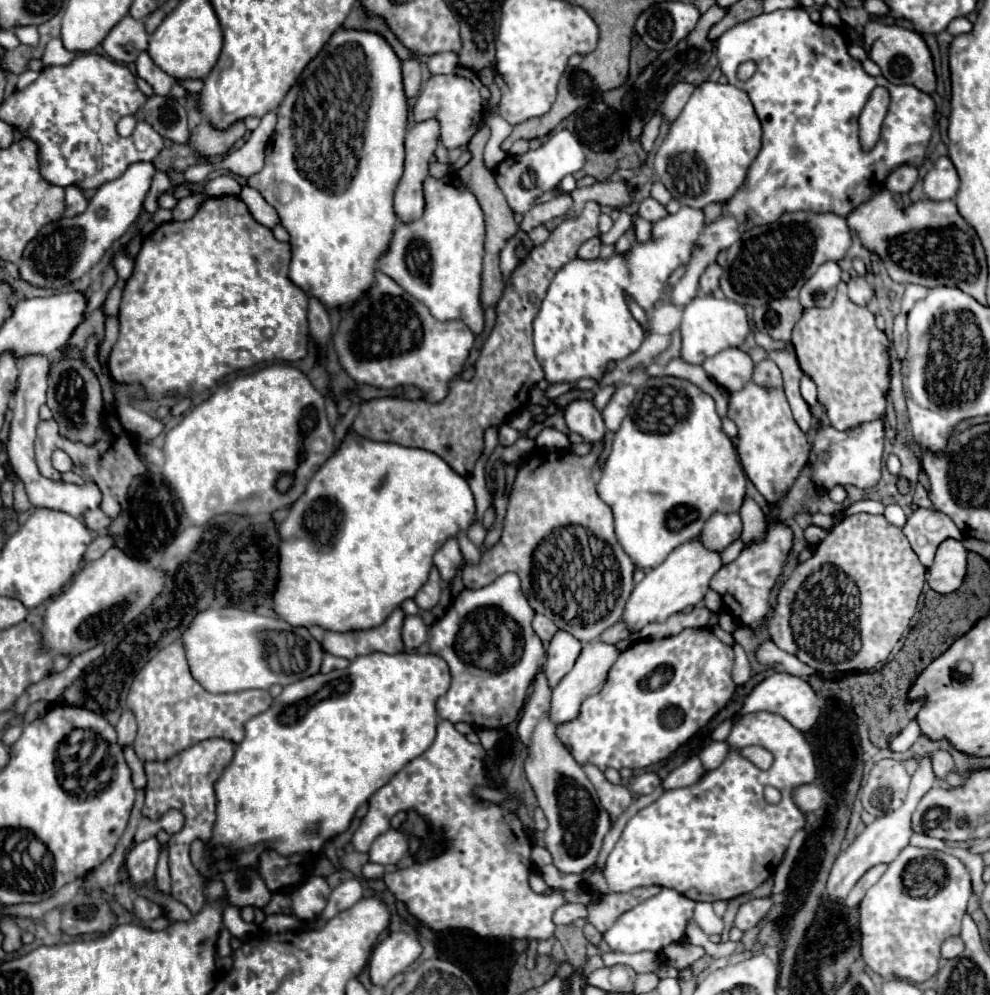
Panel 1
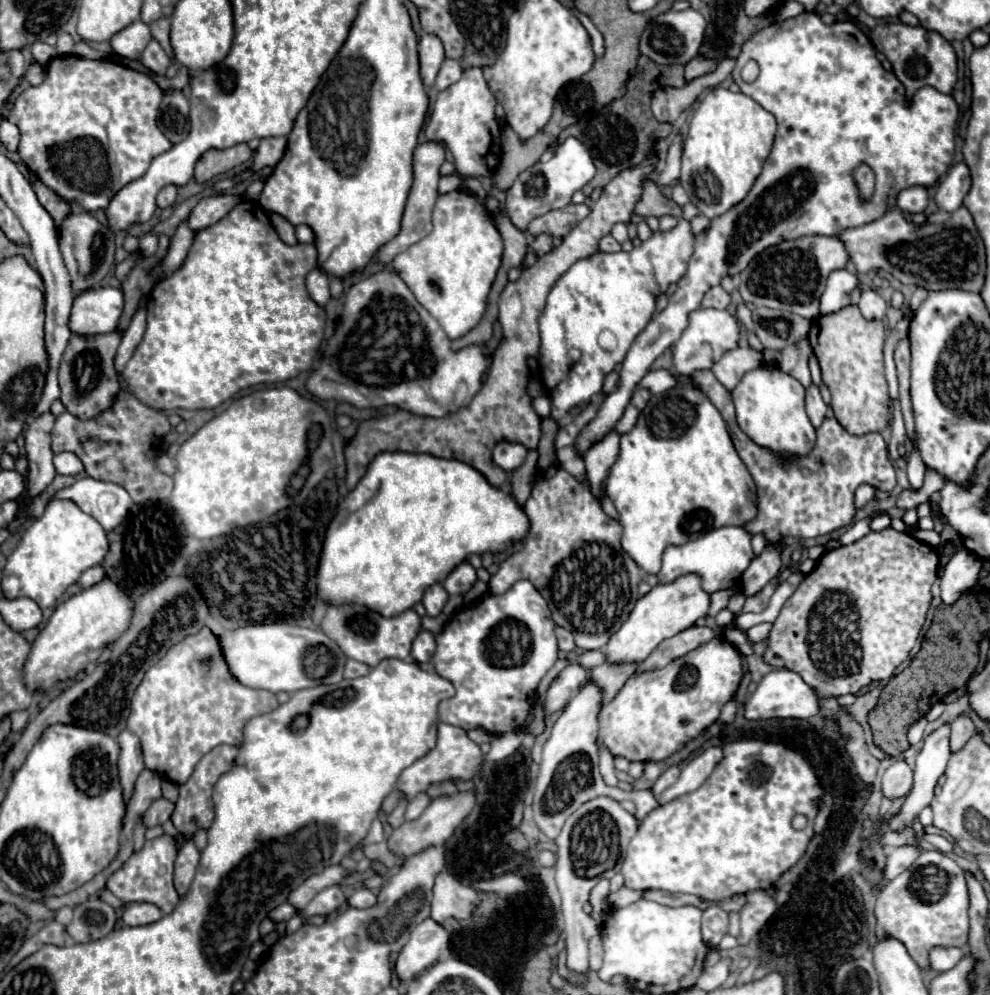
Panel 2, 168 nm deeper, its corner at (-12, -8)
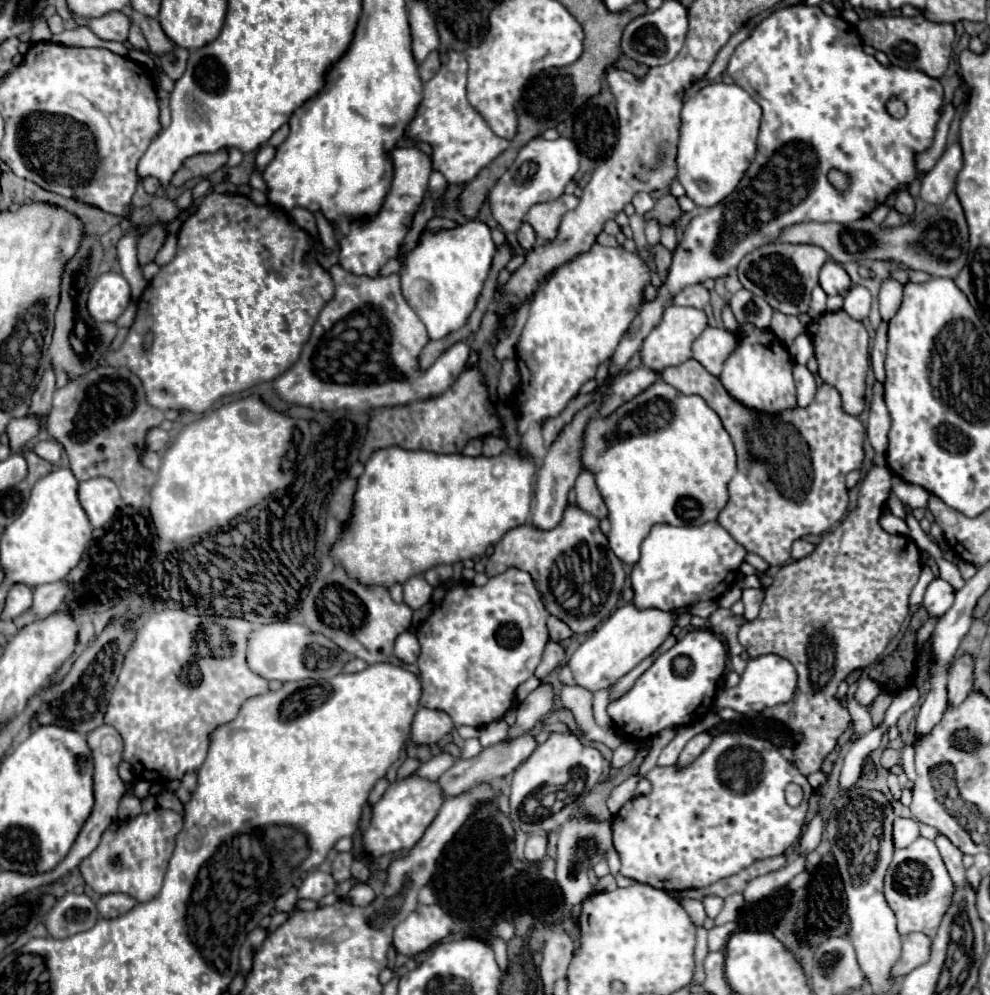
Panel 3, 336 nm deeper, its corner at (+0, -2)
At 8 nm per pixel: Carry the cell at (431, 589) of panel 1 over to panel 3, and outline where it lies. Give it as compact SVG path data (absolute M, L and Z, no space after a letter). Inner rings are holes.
M422 575L410 577L404 583L404 603L410 609L422 609L426 603L430 603L432 599L432 585L428 585L428 581Z

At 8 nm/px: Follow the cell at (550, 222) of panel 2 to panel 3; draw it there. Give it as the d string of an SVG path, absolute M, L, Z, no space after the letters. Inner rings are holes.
M562 195L556 201L550 203L538 203L532 205L532 209L526 213L524 221L532 225L532 229L536 231L538 237L544 239L554 239L558 233L558 223L562 219L562 215L570 209L574 209L578 205L578 199L574 195Z

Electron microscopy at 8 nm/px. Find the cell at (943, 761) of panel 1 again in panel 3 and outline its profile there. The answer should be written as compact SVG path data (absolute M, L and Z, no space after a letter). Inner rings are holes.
M964 655L960 661L956 661L954 671L948 677L948 705L958 707L972 691L972 659L968 655Z

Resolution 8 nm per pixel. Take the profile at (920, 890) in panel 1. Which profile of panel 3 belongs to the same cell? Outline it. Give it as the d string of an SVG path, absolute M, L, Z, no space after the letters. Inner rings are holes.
M918 837L910 847L898 849L894 853L894 859L884 879L884 897L890 909L896 913L900 935L910 935L920 931L928 937L934 937L940 921L944 919L948 907L952 905L952 895L954 895L954 883L944 867L944 861L934 841Z

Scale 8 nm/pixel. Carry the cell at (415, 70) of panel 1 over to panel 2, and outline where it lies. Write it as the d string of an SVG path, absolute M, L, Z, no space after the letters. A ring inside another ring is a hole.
M422 33L418 53L420 53L420 73L424 79L424 85L432 87L434 79L438 75L438 69L444 61L444 45L440 43L440 39L436 35Z

